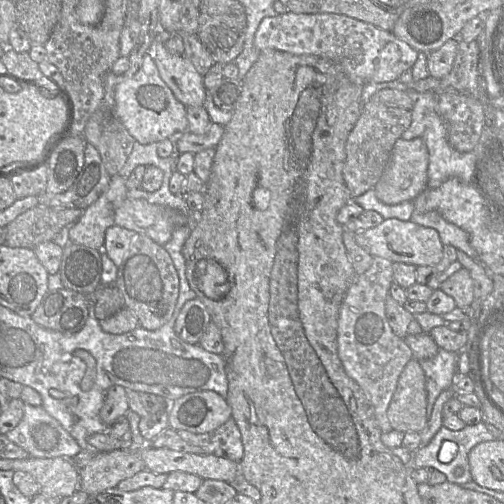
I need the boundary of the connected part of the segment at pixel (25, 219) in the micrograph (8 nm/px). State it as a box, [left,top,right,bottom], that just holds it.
[5,204,84,249]

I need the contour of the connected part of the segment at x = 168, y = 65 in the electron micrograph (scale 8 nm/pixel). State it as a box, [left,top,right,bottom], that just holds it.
[148,38,207,107]

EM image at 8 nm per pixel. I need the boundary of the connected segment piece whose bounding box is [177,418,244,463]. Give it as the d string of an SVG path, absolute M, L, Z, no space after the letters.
M230 418L212 432L194 434L185 430L177 431L187 443L202 449L203 454L212 454L240 463L244 456L240 430Z

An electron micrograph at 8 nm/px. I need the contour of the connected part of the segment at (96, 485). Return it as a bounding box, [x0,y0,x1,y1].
[79,449,146,495]

